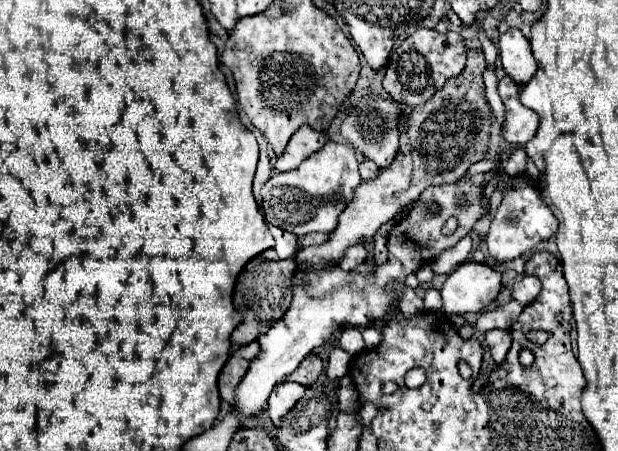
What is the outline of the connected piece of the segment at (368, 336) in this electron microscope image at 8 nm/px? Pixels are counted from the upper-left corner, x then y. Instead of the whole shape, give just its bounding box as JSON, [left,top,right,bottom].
[363,327,381,349]

